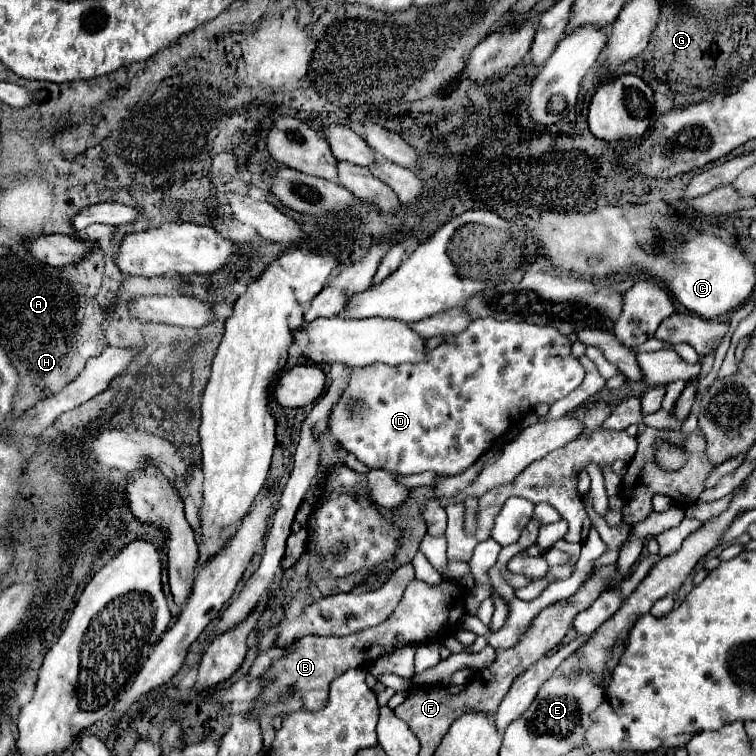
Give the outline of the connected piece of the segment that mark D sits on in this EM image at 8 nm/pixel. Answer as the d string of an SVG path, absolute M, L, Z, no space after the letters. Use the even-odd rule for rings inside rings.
M479 318L479 320L473 320L467 330L457 334L457 338L449 336L445 344L431 350L427 362L399 364L399 366L373 364L373 366L365 366L361 372L353 372L347 390L343 392L339 404L331 412L329 432L333 432L335 442L339 442L347 452L355 454L369 468L385 468L385 470L397 472L401 476L411 476L411 474L419 474L419 472L427 472L427 470L443 474L443 476L455 476L455 474L465 472L493 444L493 440L497 440L501 434L511 430L511 426L519 424L527 410L533 410L541 402L545 402L545 404L557 402L559 398L567 396L571 390L581 386L583 378L585 378L585 370L579 364L579 360L571 354L571 342L567 342L565 336L559 334L559 330L553 330L553 326L533 326L529 322L515 322L515 320L499 322L495 318Z

